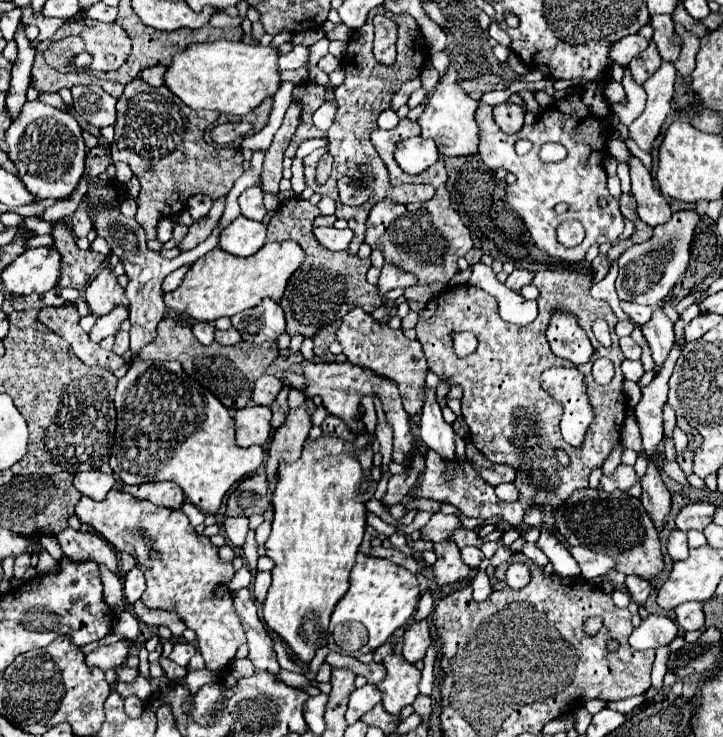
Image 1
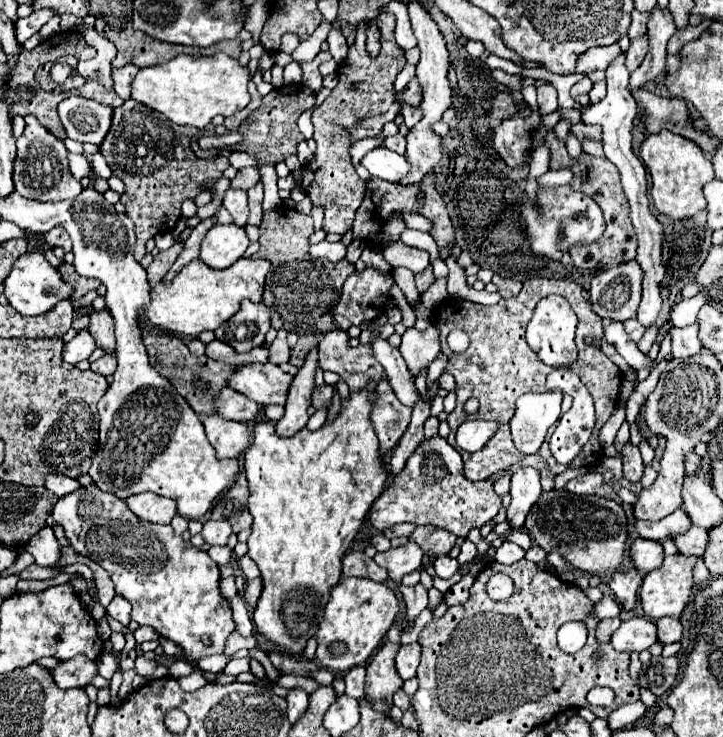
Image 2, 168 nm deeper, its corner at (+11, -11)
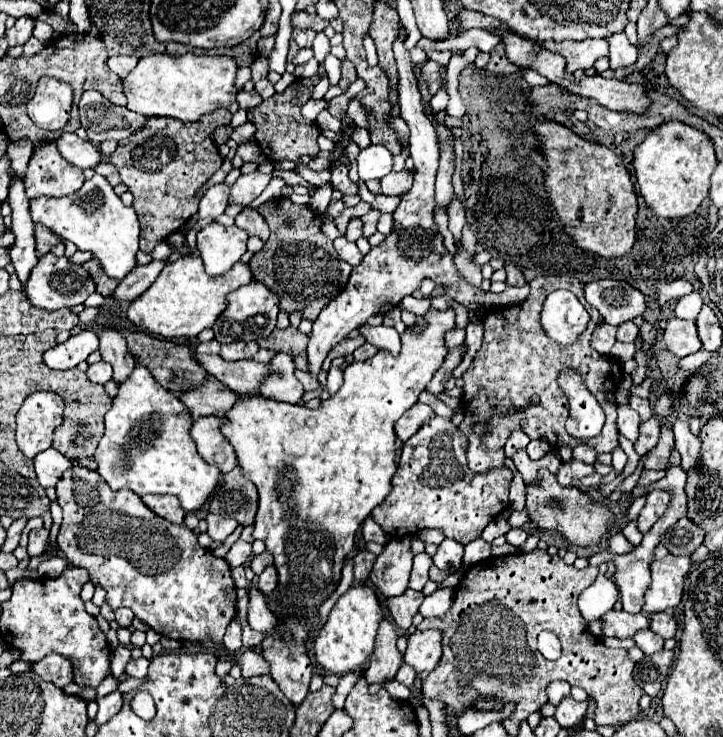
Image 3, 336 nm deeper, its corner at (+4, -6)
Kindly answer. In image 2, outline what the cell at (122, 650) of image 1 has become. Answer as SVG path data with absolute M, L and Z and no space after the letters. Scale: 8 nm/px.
M77 655L69 661L63 661L59 667L55 667L53 679L61 689L71 689L71 687L85 687L93 681L97 675L99 667L97 661L89 659L87 655Z

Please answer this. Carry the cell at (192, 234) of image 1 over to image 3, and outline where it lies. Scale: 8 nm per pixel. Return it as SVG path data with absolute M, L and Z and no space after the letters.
M152 260L146 266L136 266L136 270L132 270L132 274L128 274L128 278L124 278L118 288L114 290L112 298L116 302L132 302L134 298L138 298L148 286L154 284L154 280L158 278L160 270L166 266L166 262L160 260Z

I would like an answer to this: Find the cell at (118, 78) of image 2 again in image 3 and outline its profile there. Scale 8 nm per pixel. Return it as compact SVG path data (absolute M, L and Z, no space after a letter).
M110 56L106 62L108 62L108 68L114 74L118 74L120 78L124 78L136 66L138 58L134 58L134 56Z

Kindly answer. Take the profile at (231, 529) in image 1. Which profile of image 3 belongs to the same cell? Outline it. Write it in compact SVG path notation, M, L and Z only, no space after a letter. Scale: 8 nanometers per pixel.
M208 514L206 522L208 522L208 536L214 542L224 542L238 526L238 522L234 518L226 518L226 516L218 516L218 514Z

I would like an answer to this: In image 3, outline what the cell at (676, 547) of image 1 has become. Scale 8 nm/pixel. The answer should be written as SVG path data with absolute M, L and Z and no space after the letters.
M612 534L608 540L606 540L606 550L610 554L624 554L630 550L630 544L626 538L622 538L622 534Z

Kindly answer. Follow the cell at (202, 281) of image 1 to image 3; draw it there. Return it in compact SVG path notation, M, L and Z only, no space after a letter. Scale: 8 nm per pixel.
M198 254L180 256L174 262L168 262L160 272L158 280L136 300L130 302L126 318L148 334L172 340L172 338L196 338L202 330L212 328L216 318L226 308L226 294L244 286L252 280L250 266L236 262L222 276L208 276Z

